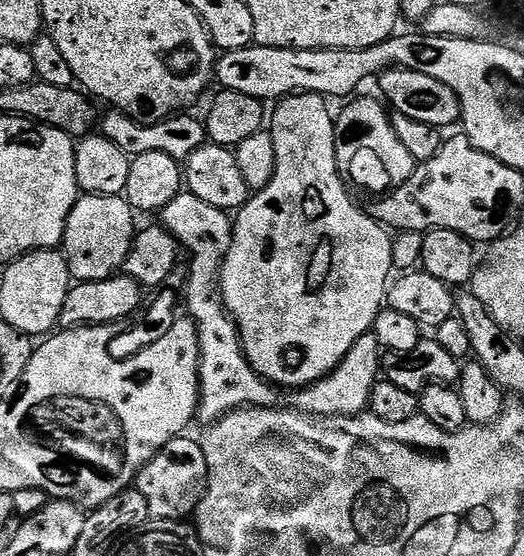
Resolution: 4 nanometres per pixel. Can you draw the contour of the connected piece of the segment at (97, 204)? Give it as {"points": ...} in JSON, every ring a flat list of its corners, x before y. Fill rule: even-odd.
{"points":[[83,194,75,201,73,212,69,212,67,217,61,243,61,253,67,260,67,267,75,282,96,282,114,278,122,271,131,245,135,243,135,218,136,211,132,210,126,197,117,194]]}

